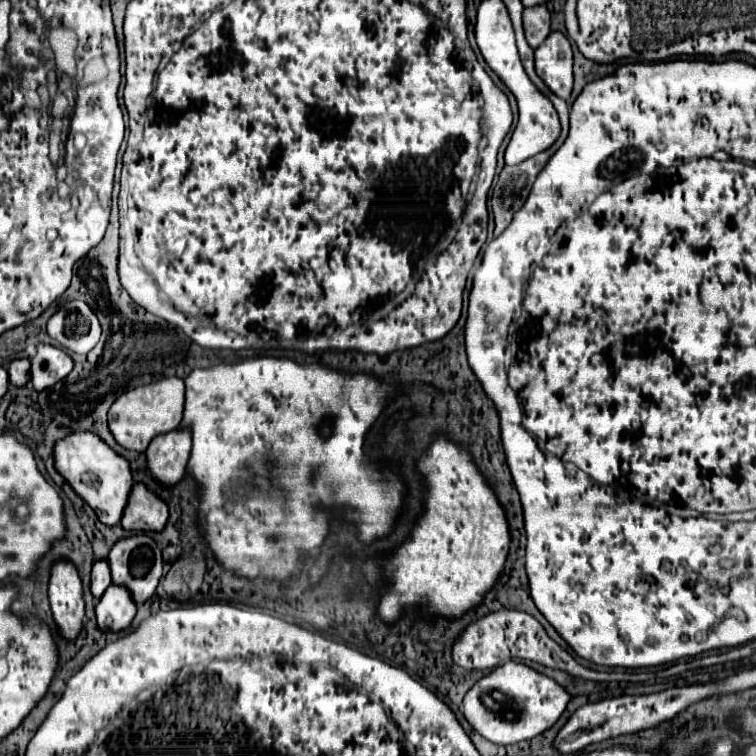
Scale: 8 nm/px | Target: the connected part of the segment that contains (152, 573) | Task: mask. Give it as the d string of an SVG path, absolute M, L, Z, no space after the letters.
M132 533L132 535L120 539L110 549L108 565L112 571L112 585L126 587L136 605L146 603L148 599L154 597L158 581L162 577L162 553L152 537L148 537L146 533Z

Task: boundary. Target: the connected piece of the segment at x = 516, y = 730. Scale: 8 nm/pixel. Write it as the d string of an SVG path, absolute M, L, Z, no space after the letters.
M508 661L482 677L464 697L464 717L484 739L510 745L532 739L550 729L566 709L570 695L552 679L534 669Z

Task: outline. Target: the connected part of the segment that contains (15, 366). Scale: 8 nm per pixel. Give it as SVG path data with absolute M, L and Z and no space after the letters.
M16 359L8 367L10 383L16 387L24 387L30 381L30 359Z

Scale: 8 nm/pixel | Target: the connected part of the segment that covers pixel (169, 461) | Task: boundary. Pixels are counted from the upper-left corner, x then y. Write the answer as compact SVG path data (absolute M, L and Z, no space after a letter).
M174 429L166 435L158 435L156 439L152 439L150 447L146 449L146 467L150 475L164 487L176 485L186 473L190 445L192 439L190 431L186 429Z

